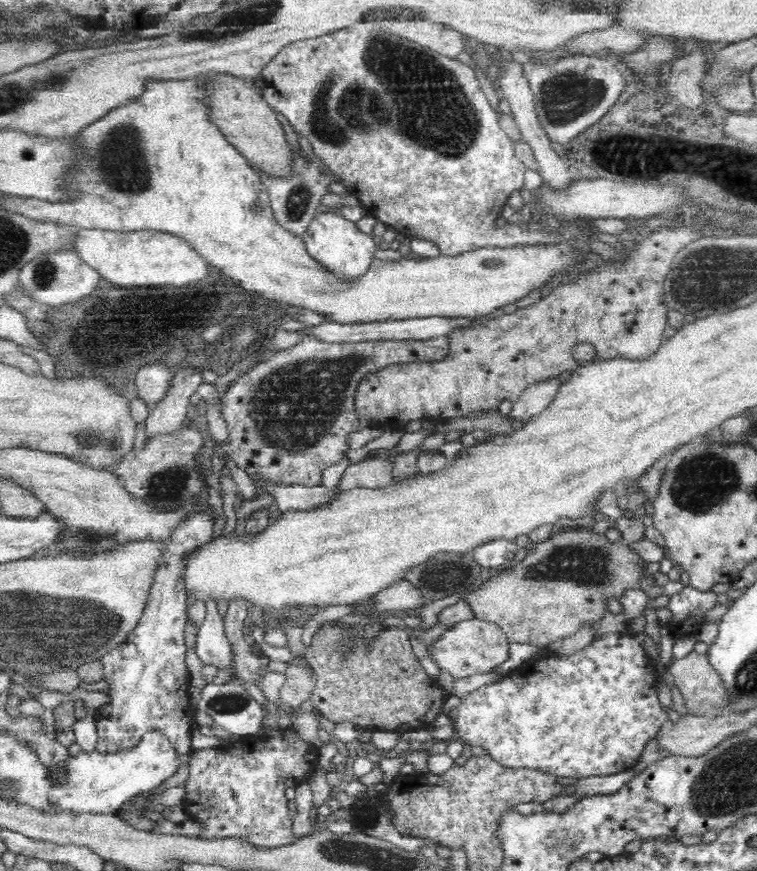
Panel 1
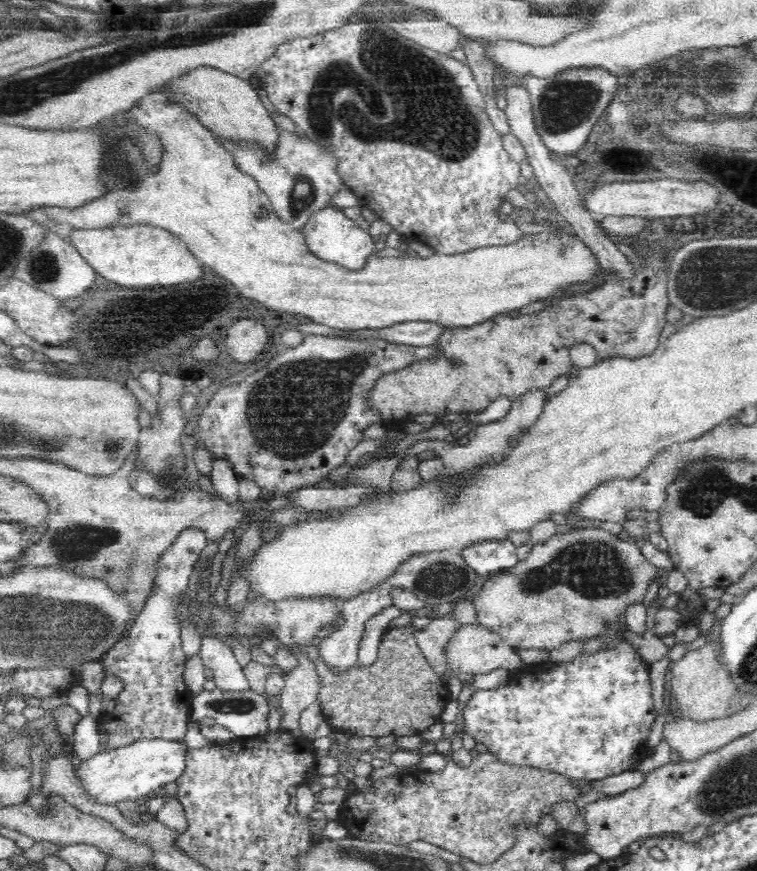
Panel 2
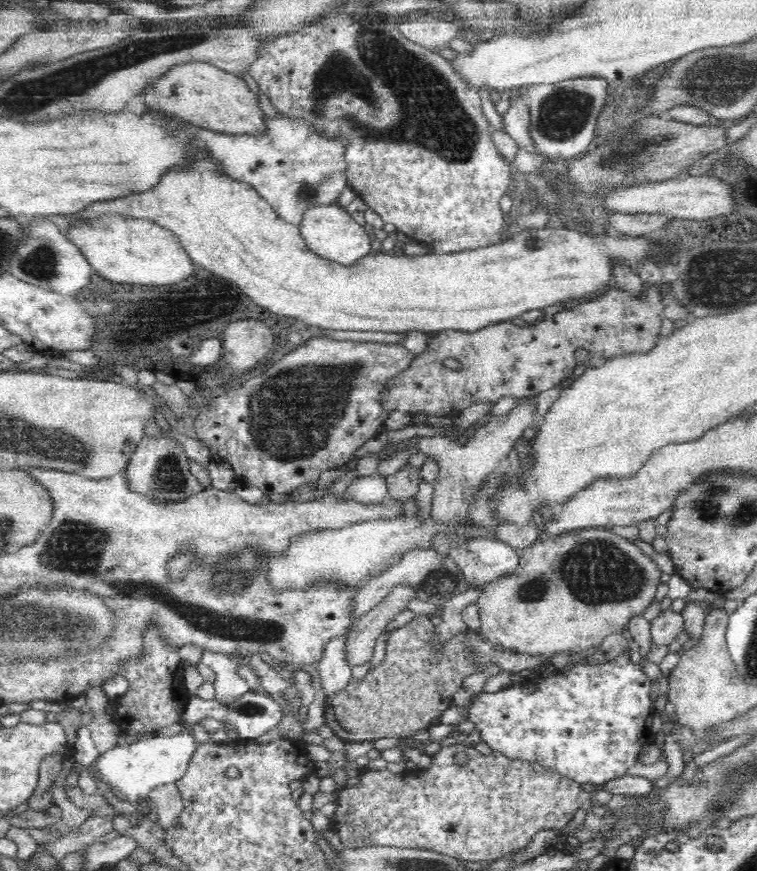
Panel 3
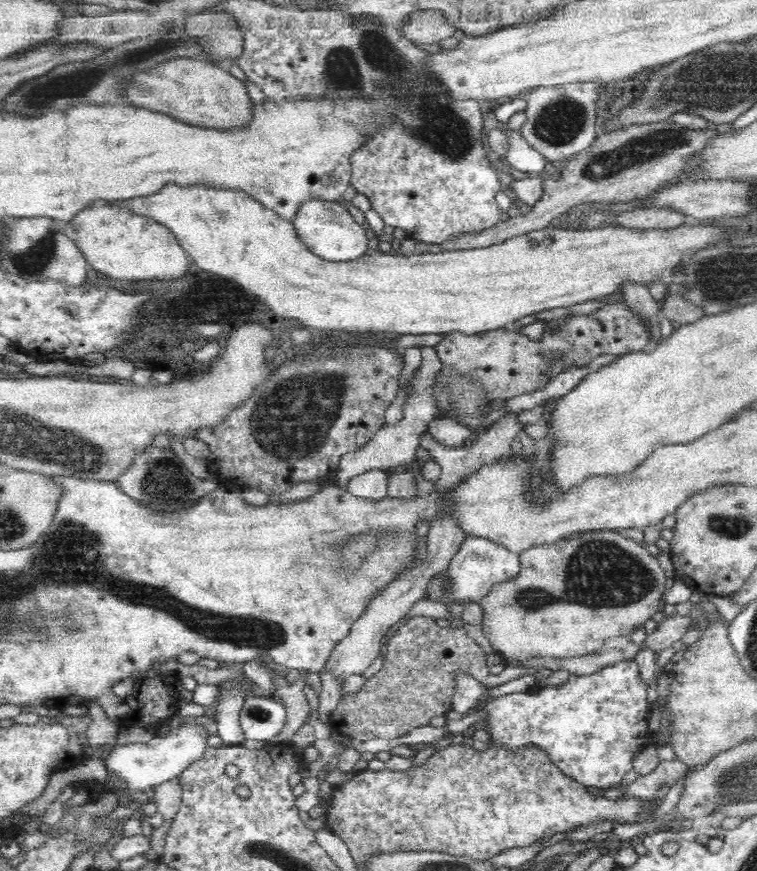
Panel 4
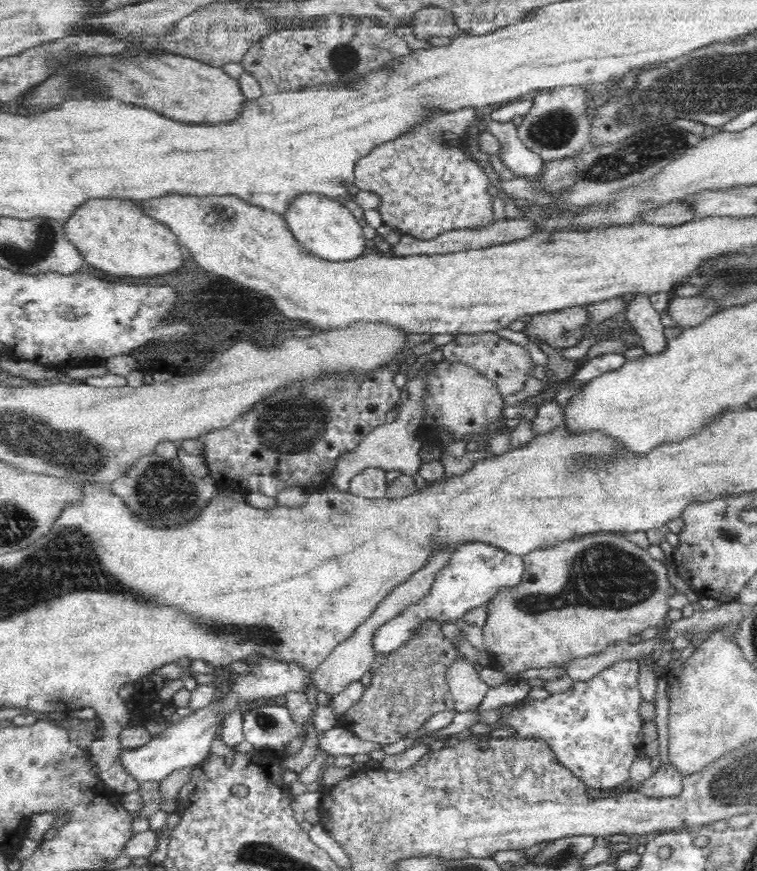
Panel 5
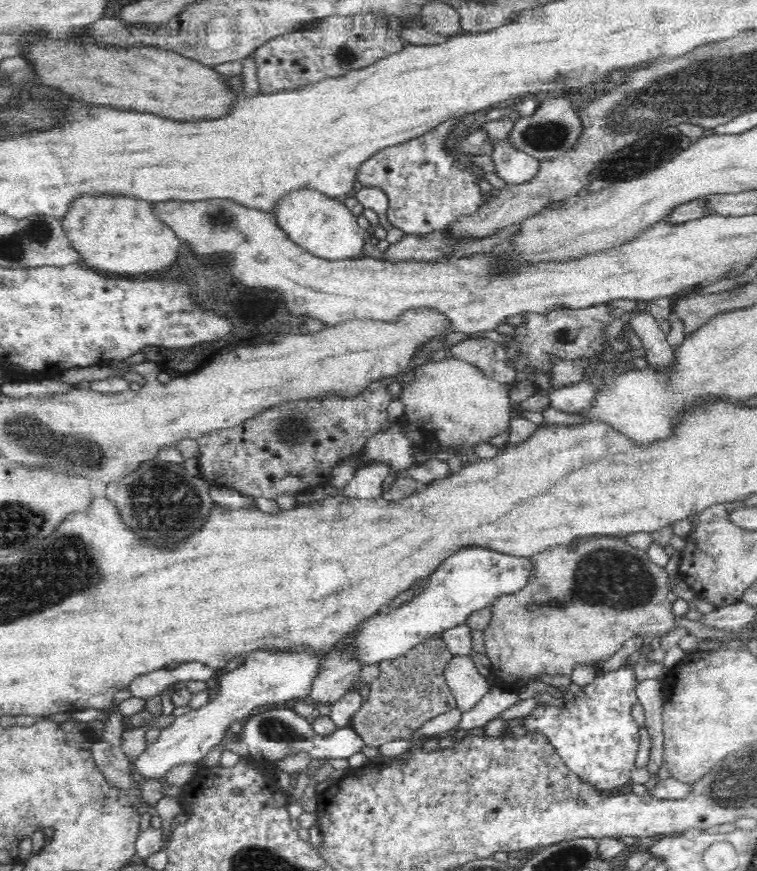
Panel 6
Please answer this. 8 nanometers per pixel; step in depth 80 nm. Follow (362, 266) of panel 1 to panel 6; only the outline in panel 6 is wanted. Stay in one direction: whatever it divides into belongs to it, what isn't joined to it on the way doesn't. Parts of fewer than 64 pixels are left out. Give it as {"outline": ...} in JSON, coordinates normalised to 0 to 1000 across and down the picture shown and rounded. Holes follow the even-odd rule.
{"outline":[[[413,216],[378,220],[358,246],[362,247],[369,264],[386,279],[394,280],[416,295],[439,300],[465,297],[481,285],[483,264],[470,256],[472,248],[448,227],[435,226]]]}

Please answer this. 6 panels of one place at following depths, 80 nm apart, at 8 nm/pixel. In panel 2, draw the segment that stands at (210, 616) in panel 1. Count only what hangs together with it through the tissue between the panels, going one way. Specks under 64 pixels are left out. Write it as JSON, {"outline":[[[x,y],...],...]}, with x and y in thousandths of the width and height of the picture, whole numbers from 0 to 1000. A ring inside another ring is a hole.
{"outline":[[[271,735],[266,739],[263,754],[281,770],[284,788],[296,793],[332,792],[330,785],[314,762],[308,746],[299,738]]]}

